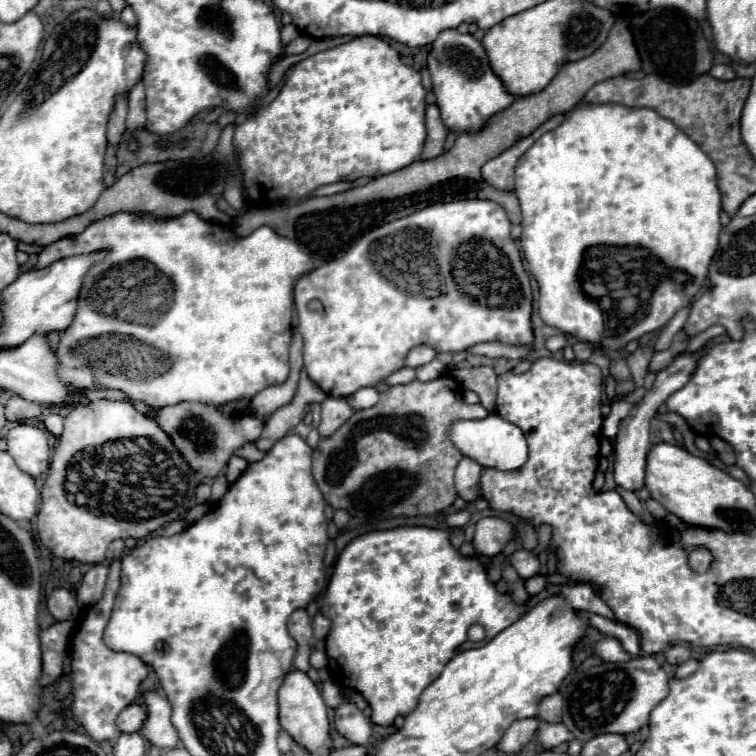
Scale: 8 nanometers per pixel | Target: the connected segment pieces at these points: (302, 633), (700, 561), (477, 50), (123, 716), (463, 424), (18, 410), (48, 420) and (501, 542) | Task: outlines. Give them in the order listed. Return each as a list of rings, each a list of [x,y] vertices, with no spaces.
[[[305,610],[293,612],[293,616],[289,616],[287,628],[289,628],[289,634],[293,636],[293,640],[297,642],[293,666],[297,670],[307,672],[309,670],[309,656],[311,656],[311,640],[313,640],[313,628],[311,628],[311,620],[309,620],[307,612]]]
[[[705,546],[689,548],[687,562],[689,562],[689,568],[693,568],[693,572],[707,572],[709,564],[713,564],[713,554]]]
[[[443,30],[431,46],[431,52],[427,56],[427,68],[431,72],[433,92],[437,98],[437,106],[441,110],[441,120],[453,132],[461,134],[461,132],[473,132],[473,128],[481,128],[481,124],[485,124],[485,120],[489,120],[493,112],[509,108],[509,104],[513,104],[515,100],[515,96],[505,88],[503,80],[493,72],[483,44],[477,42],[471,34],[459,34],[457,30]]]
[[[139,704],[127,706],[117,718],[117,728],[121,732],[139,732],[141,724],[145,722],[145,712],[147,712],[145,706],[139,706]]]
[[[491,414],[483,420],[457,420],[449,428],[449,438],[461,450],[461,454],[477,460],[485,468],[515,470],[527,460],[527,442],[521,428],[499,418],[497,414]]]
[[[11,396],[5,400],[5,416],[7,420],[23,420],[23,418],[33,418],[39,416],[43,408],[35,402],[23,400],[21,396]]]
[[[45,414],[43,424],[53,436],[59,436],[63,432],[63,418],[59,414]]]
[[[481,518],[475,524],[473,546],[477,554],[497,556],[501,548],[513,538],[513,528],[503,518]]]

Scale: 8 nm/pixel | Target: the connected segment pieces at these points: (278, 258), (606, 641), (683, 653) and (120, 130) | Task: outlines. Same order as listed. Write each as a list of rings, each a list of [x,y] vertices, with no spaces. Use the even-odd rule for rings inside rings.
[[[117,212],[117,216],[89,224],[77,236],[61,238],[43,248],[35,268],[47,268],[65,256],[99,250],[107,250],[107,256],[85,274],[75,318],[55,348],[61,382],[89,392],[103,388],[121,390],[131,400],[163,408],[165,404],[181,402],[223,406],[235,400],[251,400],[261,390],[287,380],[293,286],[299,276],[313,270],[311,256],[297,242],[279,236],[269,226],[261,226],[241,238],[231,228],[201,220],[197,212],[185,212],[185,216],[173,220]]]
[[[605,636],[603,640],[595,642],[593,654],[597,658],[601,658],[603,662],[627,662],[627,660],[631,660],[631,656],[623,650],[621,642],[617,638],[611,638],[611,636]]]
[[[671,646],[671,648],[665,652],[665,658],[667,658],[669,664],[681,664],[681,662],[689,660],[689,656],[691,656],[691,652],[689,652],[689,648],[685,648],[685,646]]]
[[[127,94],[117,98],[115,110],[113,110],[113,114],[109,118],[109,126],[107,126],[107,140],[115,148],[119,148],[119,144],[123,142],[123,136],[125,136],[125,114],[127,114]]]

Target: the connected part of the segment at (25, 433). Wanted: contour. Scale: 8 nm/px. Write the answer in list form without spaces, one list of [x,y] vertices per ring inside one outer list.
[[[17,424],[7,432],[7,452],[33,478],[39,478],[49,468],[49,444],[43,428]]]

